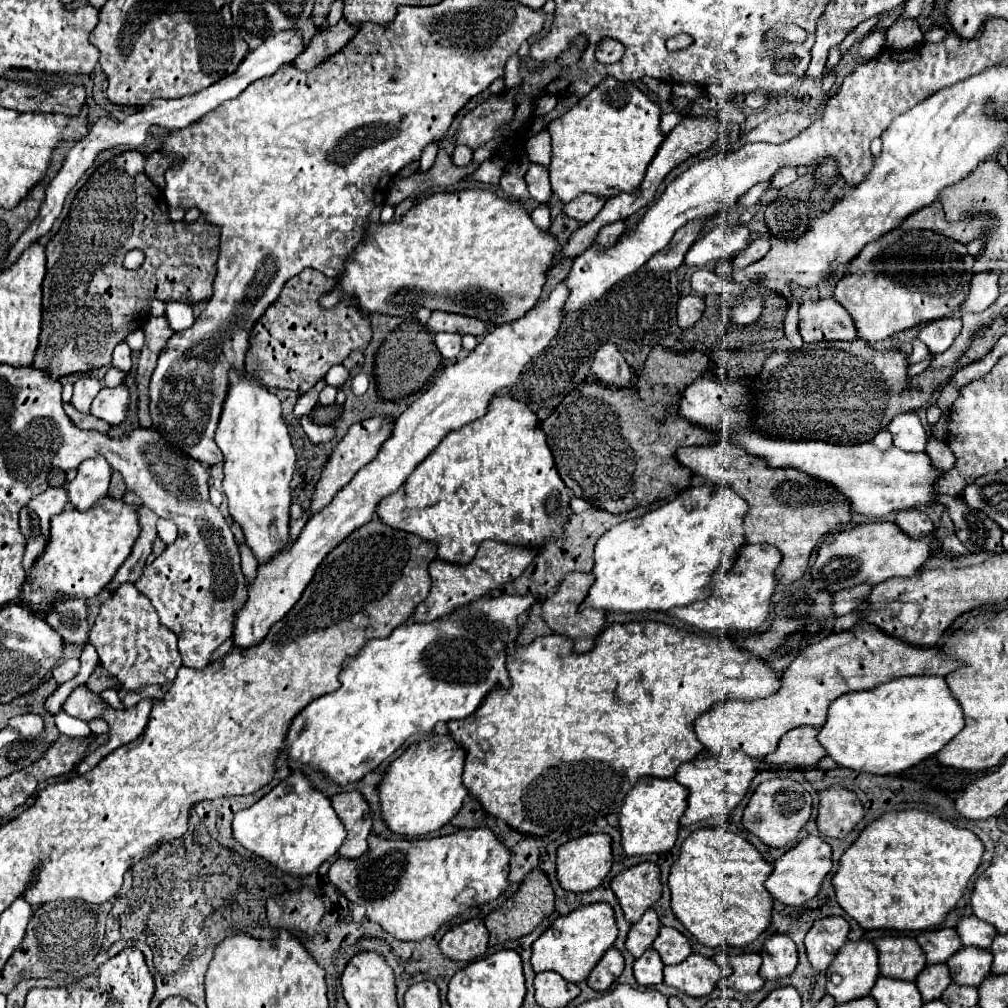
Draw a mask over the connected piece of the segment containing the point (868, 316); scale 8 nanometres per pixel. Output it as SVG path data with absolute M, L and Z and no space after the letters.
M896 229L866 249L868 259L862 253L852 259L834 289L834 299L850 313L858 339L866 343L882 341L924 321L948 317L968 295L974 257L956 239L936 231Z

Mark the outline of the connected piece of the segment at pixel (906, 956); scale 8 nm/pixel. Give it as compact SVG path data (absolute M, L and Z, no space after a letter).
M882 937L876 943L880 973L890 979L914 981L926 967L926 955L912 937Z

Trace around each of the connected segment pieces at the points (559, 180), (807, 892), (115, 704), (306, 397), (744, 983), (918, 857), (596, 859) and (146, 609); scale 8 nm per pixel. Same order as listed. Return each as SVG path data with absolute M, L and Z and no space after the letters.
M612 77L604 79L604 83L598 83L568 113L550 121L548 127L552 137L550 183L554 195L558 195L562 203L570 203L582 193L612 197L620 191L636 191L648 163L658 151L658 145L664 141L658 123L660 123L660 107L632 83L620 83L618 79Z
M808 835L796 847L786 851L780 859L776 859L774 871L766 881L766 889L770 891L770 895L776 901L796 907L796 905L802 905L802 903L806 903L806 901L810 901L818 895L822 881L826 879L830 869L832 869L832 849L830 849L830 845L826 841L822 841L820 837Z
M107 689L101 693L101 699L115 709L125 709L121 702L118 692L113 689Z
M321 379L310 391L299 396L293 410L298 419L313 410L318 403L319 393L325 386L325 380Z
M748 953L748 955L736 955L730 959L732 963L732 981L734 989L740 993L756 993L764 987L764 979L760 977L760 965L762 957L758 953Z
M908 809L900 813L886 813L870 823L860 837L840 857L840 869L832 883L838 905L862 929L896 929L896 931L922 931L932 929L956 907L964 895L970 877L980 867L984 843L968 829L954 827L952 823L928 811Z
M594 833L594 835L584 835L578 839L568 841L558 849L558 859L556 859L556 871L558 871L558 881L560 887L566 891L574 893L586 893L602 885L604 877L612 869L612 837L606 833Z
M122 583L108 601L100 605L100 613L90 631L102 667L118 679L122 691L140 691L152 683L172 681L182 667L180 651L176 647L176 633L168 631L156 615L150 599L144 597L134 583Z

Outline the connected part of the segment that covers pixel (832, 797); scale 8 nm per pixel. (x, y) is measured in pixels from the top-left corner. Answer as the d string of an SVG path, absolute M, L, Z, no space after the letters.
M828 787L820 791L818 829L826 837L844 839L864 817L864 807L856 793L844 787Z

